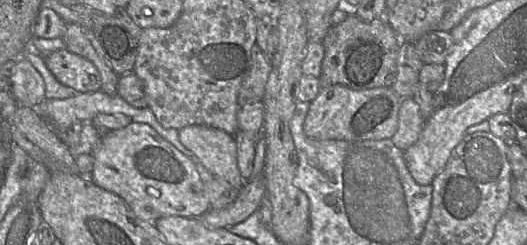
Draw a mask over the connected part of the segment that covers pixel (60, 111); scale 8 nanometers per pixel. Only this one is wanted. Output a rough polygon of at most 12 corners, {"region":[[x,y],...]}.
{"region":[[101,90],[32,107],[59,134],[97,114],[124,114],[151,126],[195,163],[179,130],[164,128],[148,107],[136,108],[118,93]]}

